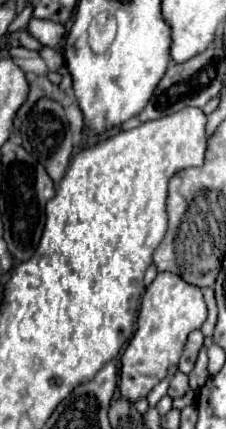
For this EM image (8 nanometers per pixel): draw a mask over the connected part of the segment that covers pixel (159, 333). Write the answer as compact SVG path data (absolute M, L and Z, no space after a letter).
M158 273L152 285L142 295L138 327L122 355L120 367L122 397L130 401L146 397L150 389L168 375L168 369L172 365L178 365L178 359L184 351L190 331L200 329L204 321L206 303L202 297L202 289L196 289L196 285L188 285L182 277L176 277L176 273Z

